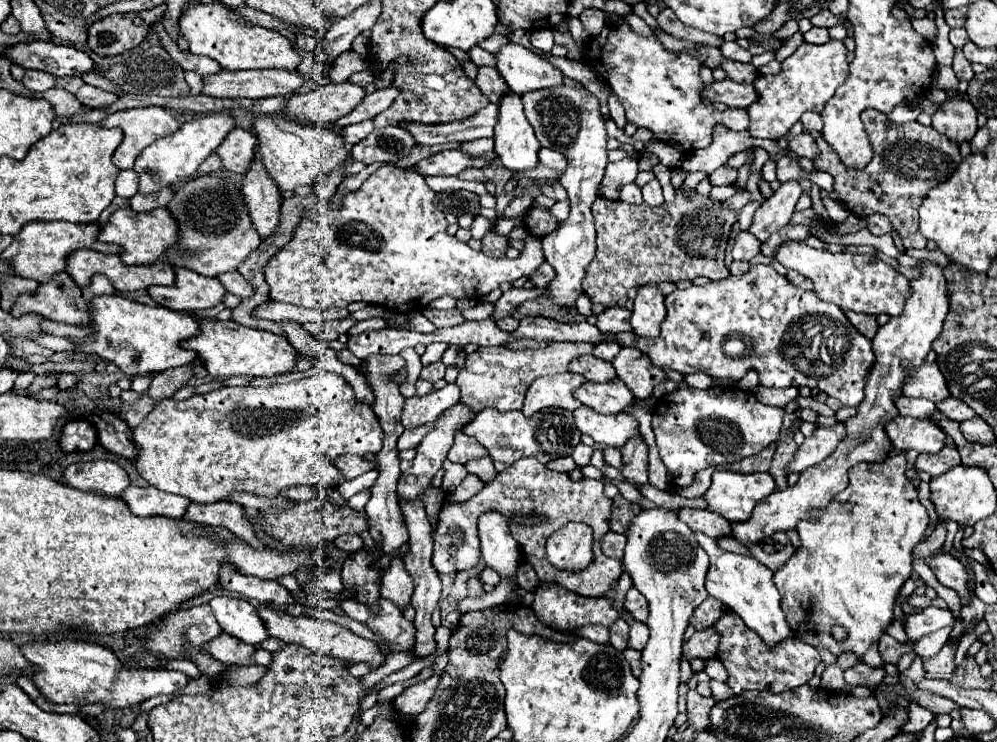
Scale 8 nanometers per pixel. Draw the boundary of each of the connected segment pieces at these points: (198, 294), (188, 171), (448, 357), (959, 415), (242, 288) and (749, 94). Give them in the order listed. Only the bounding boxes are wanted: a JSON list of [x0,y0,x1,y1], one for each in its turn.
[[147,269,225,313],[135,113,235,193],[441,345,465,383],[935,397,975,421],[217,271,253,297],[701,79,759,107]]

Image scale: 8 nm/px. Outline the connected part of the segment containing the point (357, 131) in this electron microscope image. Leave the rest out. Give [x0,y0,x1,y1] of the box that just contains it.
[343,121,373,147]

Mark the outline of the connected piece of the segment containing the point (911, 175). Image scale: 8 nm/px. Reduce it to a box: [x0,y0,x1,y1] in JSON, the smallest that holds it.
[813,109,961,249]

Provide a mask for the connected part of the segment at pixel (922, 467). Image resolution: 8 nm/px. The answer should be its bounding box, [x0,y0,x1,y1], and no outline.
[915,447,961,477]

